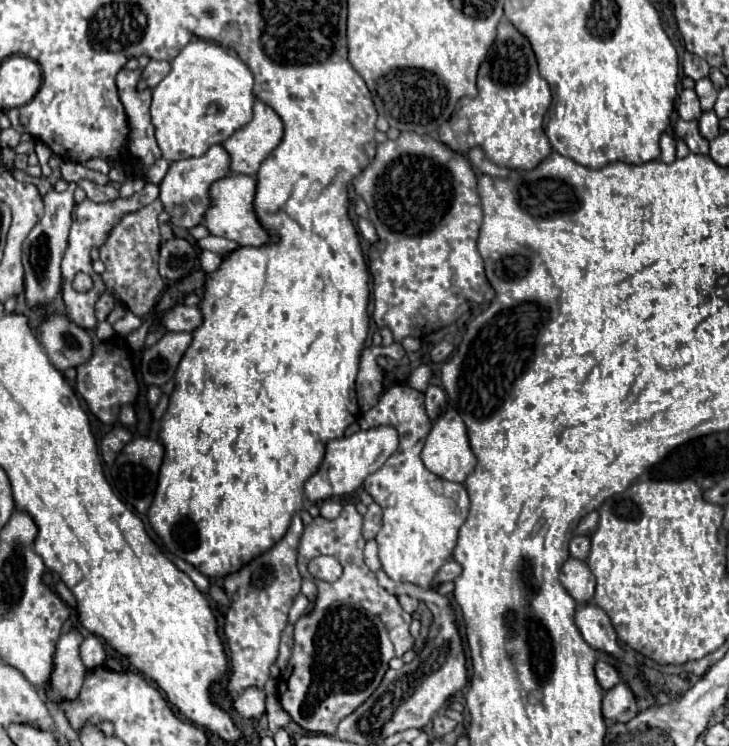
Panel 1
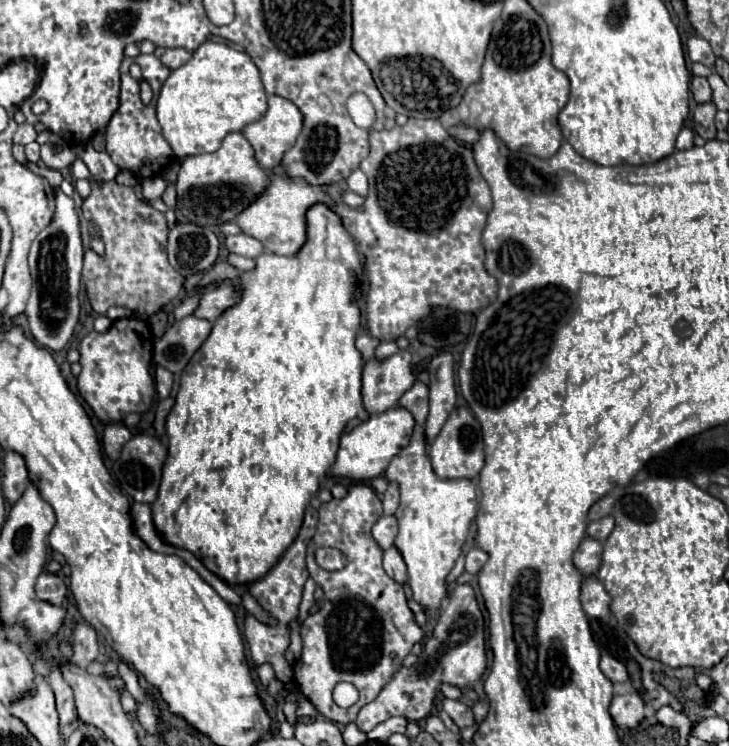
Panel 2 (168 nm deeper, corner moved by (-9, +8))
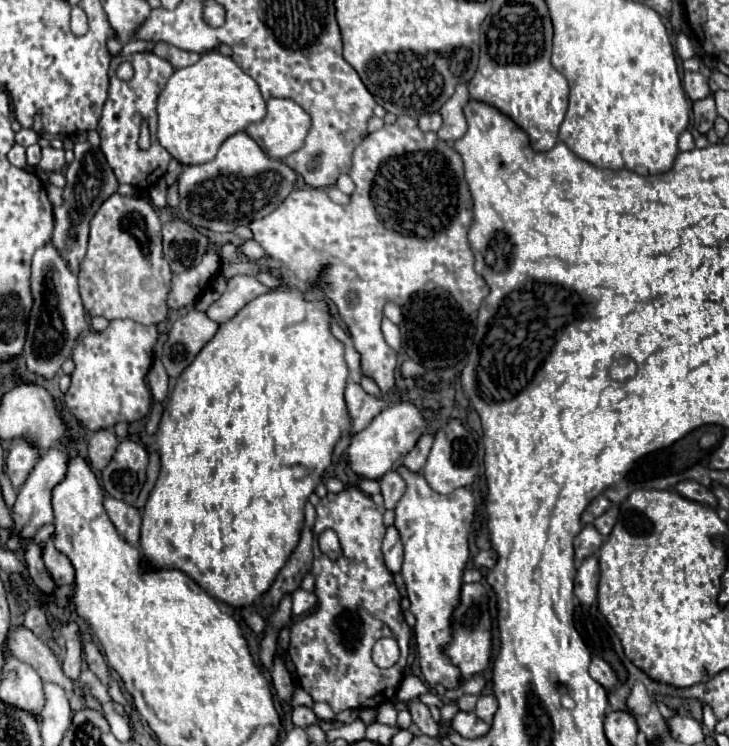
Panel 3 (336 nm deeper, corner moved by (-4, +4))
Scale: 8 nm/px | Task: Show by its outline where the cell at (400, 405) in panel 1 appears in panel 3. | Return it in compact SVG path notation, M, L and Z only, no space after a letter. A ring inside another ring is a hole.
M398 466L396 472L406 482L406 492L396 506L396 530L404 544L402 578L406 582L410 612L416 616L414 636L418 644L418 660L426 680L434 680L444 688L458 686L458 668L448 662L442 648L450 642L450 616L460 600L462 572L470 558L470 524L474 518L476 500L466 488L450 494L434 492L420 472Z

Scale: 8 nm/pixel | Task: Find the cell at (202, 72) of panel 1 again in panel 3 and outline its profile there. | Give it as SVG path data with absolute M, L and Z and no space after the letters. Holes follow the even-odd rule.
M216 50L204 52L194 66L178 68L158 96L158 142L180 164L210 162L220 144L266 116L258 84L230 58Z

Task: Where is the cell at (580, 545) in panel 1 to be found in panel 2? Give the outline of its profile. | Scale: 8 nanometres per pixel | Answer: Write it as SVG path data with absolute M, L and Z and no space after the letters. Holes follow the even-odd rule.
M605 516L605 518L601 518L601 520L589 522L589 526L587 526L587 536L591 536L591 538L597 538L597 540L605 542L605 540L607 540L607 536L611 534L613 526L615 526L613 516Z

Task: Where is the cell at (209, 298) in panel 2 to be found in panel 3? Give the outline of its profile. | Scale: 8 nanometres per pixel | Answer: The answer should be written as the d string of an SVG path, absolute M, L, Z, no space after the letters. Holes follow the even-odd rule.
M234 276L228 280L226 292L214 304L210 304L210 308L206 310L206 316L210 320L222 324L222 322L230 320L250 300L254 300L256 296L260 296L264 292L268 292L268 288L262 286L254 276Z

